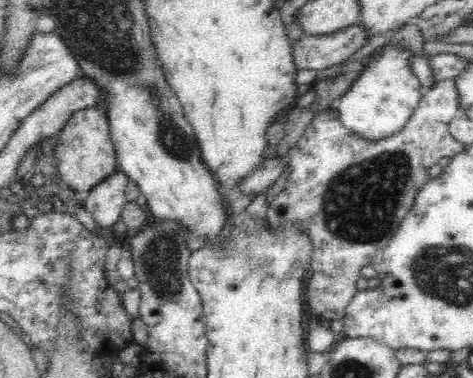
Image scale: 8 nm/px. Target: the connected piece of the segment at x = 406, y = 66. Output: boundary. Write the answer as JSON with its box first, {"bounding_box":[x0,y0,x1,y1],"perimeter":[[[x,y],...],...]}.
{"bounding_box":[334,46,421,142],"perimeter":[[[398,46],[383,47],[334,105],[346,129],[373,142],[397,134],[408,123],[421,98],[421,83],[410,70],[410,57],[412,51],[408,48],[400,50]]]}

